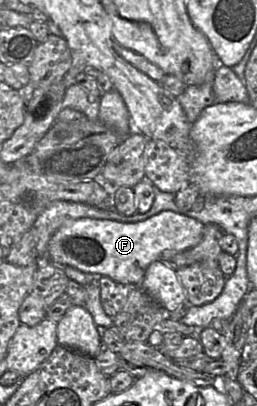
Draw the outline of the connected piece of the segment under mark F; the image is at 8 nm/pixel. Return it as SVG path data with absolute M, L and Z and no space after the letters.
M161 211L140 222L80 218L66 221L51 237L47 259L59 266L107 276L114 281L141 286L147 267L154 261L167 261L202 239L204 224L183 213Z

